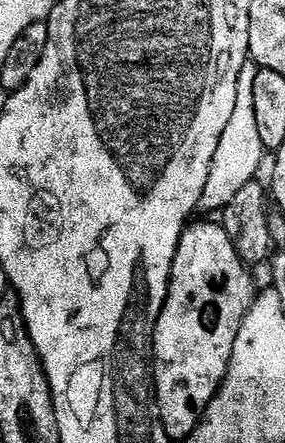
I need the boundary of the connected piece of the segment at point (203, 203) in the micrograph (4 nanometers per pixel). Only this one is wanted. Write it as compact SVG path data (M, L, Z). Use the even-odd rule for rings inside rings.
M247 60L244 68L238 77L238 91L236 92L236 112L234 118L228 120L228 128L224 128L224 136L220 136L220 144L216 147L216 156L212 160L212 168L208 172L208 184L204 184L204 192L198 201L198 210L203 215L210 216L215 212L221 212L236 197L236 192L244 188L249 182L255 181L259 177L258 169L262 166L264 151L260 144L260 131L256 128L256 108L252 104L252 84L256 80L260 67L257 62Z

